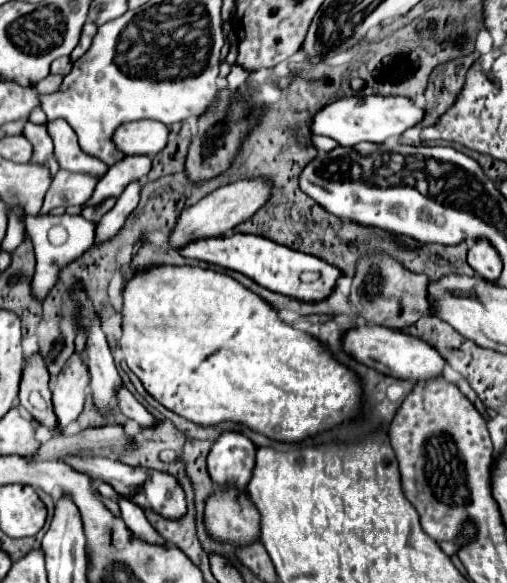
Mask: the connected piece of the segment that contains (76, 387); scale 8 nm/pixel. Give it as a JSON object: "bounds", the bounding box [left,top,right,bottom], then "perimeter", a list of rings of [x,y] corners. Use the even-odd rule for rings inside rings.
{"bounds":[53,352,89,428],"perimeter":[[[73,352],[73,356],[59,372],[59,382],[57,388],[53,390],[55,414],[61,428],[65,428],[71,420],[75,420],[81,414],[87,388],[89,388],[87,362],[79,352]]]}

